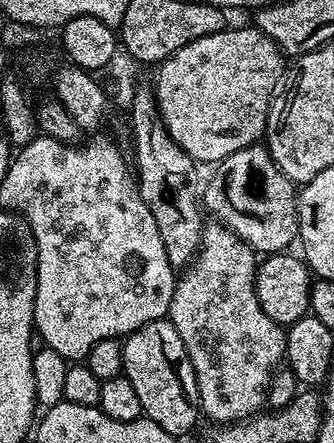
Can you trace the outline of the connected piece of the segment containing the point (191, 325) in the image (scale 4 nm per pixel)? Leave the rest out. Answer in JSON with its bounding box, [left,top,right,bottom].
[169,223,287,423]

